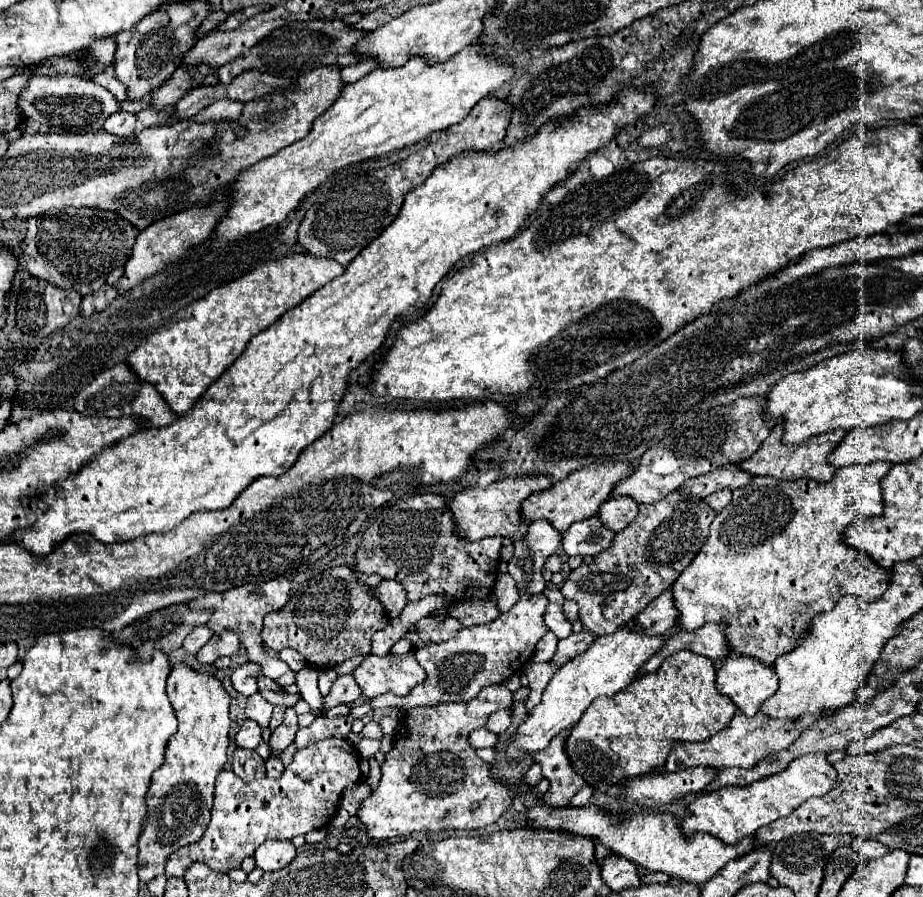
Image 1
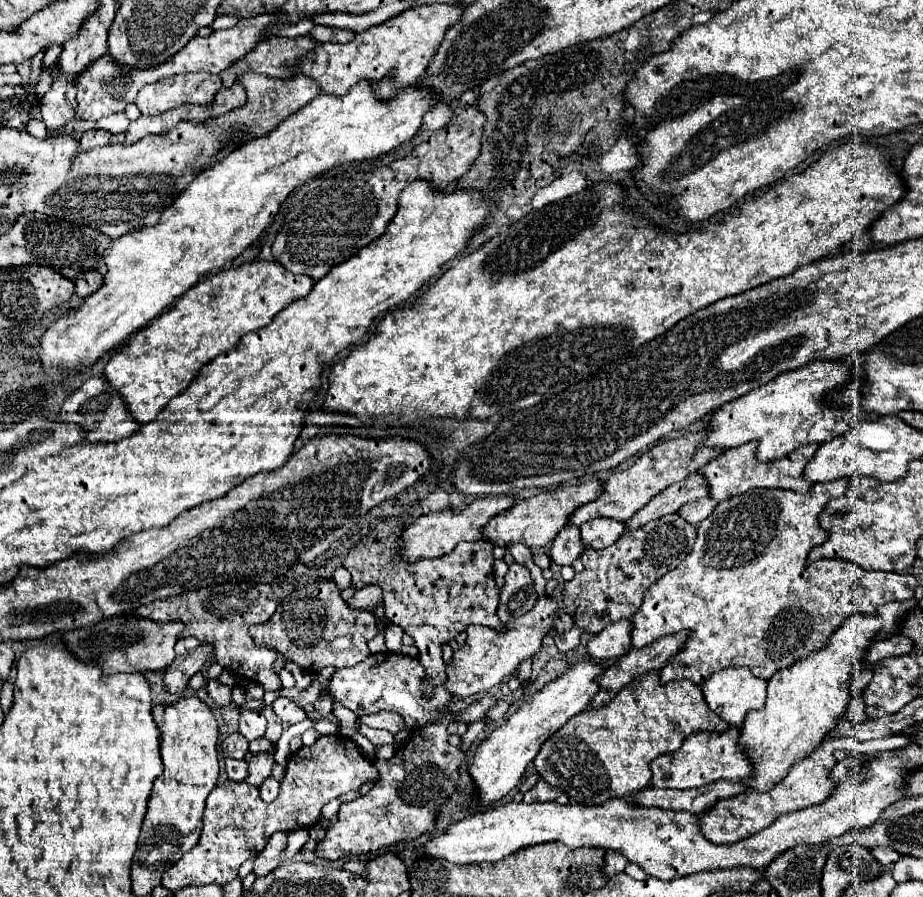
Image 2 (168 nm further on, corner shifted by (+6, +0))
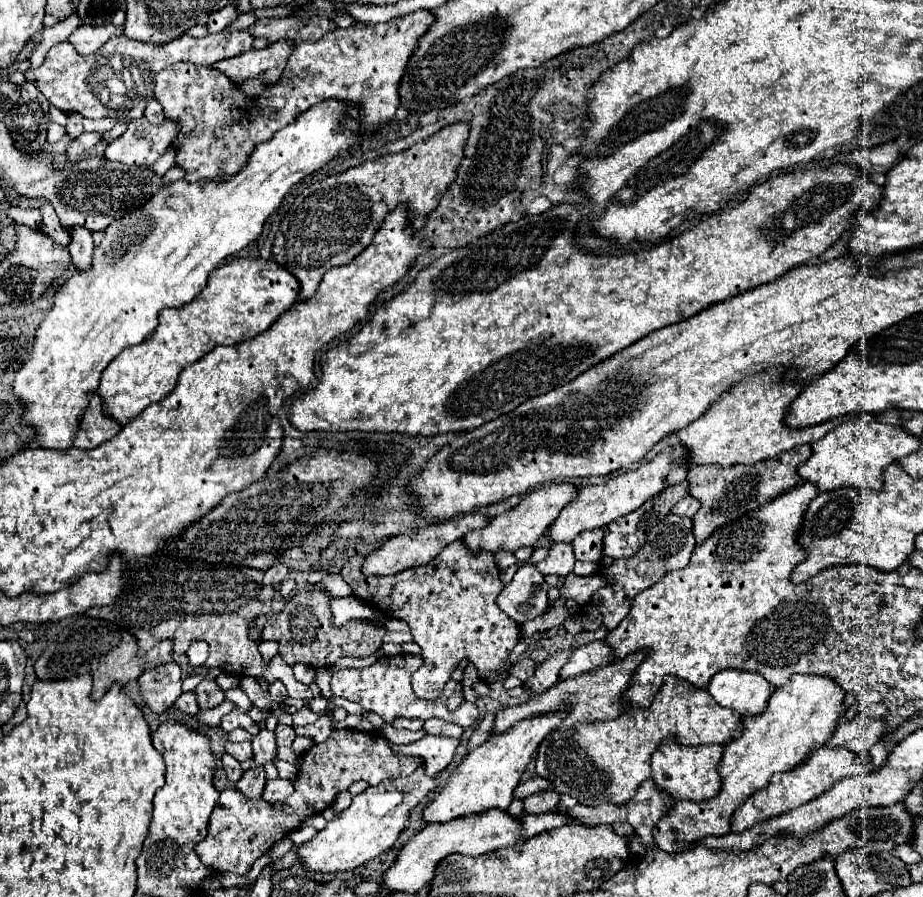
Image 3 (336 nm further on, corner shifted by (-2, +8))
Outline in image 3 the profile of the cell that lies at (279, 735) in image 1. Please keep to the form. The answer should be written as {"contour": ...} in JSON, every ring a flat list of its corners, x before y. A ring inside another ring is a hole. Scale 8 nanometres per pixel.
{"contour":[[251,767,243,773,243,777,235,783,235,787,245,793,249,799,255,799,255,797,261,797,263,793,263,787,265,787,265,769,263,767]]}

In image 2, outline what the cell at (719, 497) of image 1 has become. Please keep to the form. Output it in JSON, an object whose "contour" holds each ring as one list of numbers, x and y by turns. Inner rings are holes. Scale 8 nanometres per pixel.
{"contour":[[703,497,703,499,697,499,697,501,691,501,691,503,685,503,677,515,681,515,687,523,691,525,697,525,701,523,703,519,707,519,715,509,715,501,711,497]]}

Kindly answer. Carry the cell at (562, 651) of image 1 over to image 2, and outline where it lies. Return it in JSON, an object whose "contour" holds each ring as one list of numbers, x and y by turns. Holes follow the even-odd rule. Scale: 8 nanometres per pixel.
{"contour":[[631,621,611,623,607,629,597,633,589,645,587,653,599,661,615,661,629,653,631,649]]}

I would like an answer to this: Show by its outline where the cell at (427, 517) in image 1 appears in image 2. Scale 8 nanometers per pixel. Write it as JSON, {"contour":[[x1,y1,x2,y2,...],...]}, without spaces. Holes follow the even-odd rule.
{"contour":[[387,519,387,523,379,525,369,537,363,537,341,565,351,573,351,585,355,589,365,585,379,585,383,589,385,617,413,637,415,647,419,649,419,663,425,669,421,693,425,699,431,699,435,687,445,685,447,681,441,659,441,649,445,643,463,633,469,625,485,625,497,633,505,633,507,627,495,613,499,589,493,581,493,545,487,545,483,539,463,541,439,559,405,563,397,553,403,529,403,519]]}

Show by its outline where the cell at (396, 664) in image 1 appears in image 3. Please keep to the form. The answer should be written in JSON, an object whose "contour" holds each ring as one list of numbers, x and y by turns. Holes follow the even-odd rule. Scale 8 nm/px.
{"contour":[[401,653,401,655,381,657,381,659,377,659,373,665,365,667,365,669,339,669,339,671,335,671,333,677,331,677,331,691,333,691,333,695,345,697,345,699,349,699,349,701,355,701,355,703,359,703,363,709,381,715,385,723,391,723,395,717,423,719,423,721,433,719,433,717,439,717,439,719,443,719,443,721,457,723,457,725,461,725,461,727,471,727,471,725,475,725,475,721,479,719,479,711,477,711,477,705,475,705,475,703,463,701,463,703,461,703,457,709,453,709,453,711,447,707,447,697,463,691,463,685,461,685,459,681,450,679,446,683,439,699,435,699,435,701,419,699,419,697,413,693,411,675,413,675,421,665,423,665,421,655]]}

